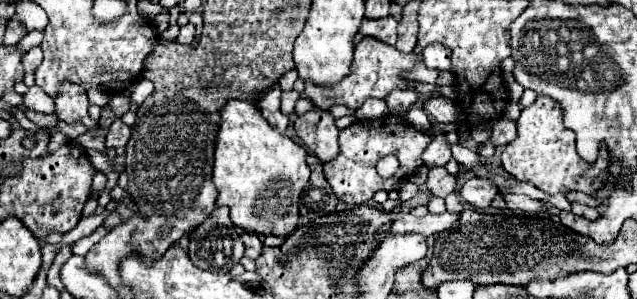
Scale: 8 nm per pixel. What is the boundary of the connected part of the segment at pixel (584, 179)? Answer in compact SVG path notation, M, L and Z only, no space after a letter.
M539 96L531 106L521 110L521 116L517 120L517 138L503 148L501 164L511 176L529 180L547 194L565 190L581 190L585 194L593 194L605 182L609 154L607 148L601 148L593 164L579 158L575 150L575 134L573 130L563 126L561 104L549 96Z

